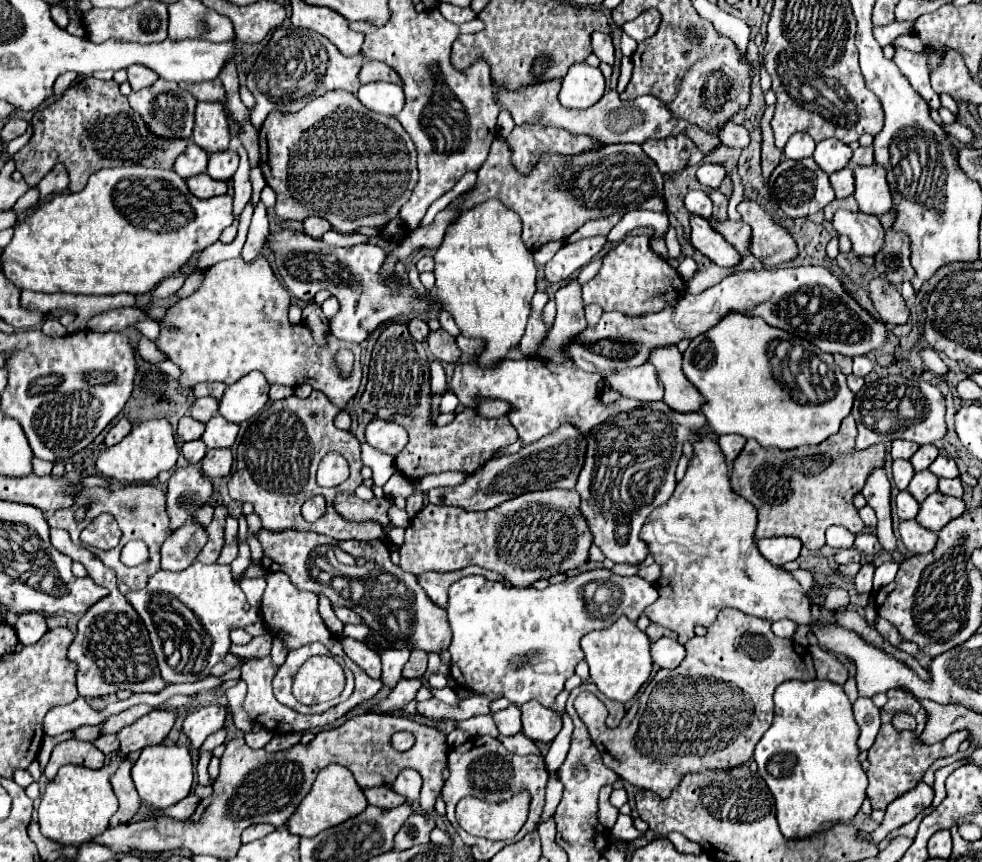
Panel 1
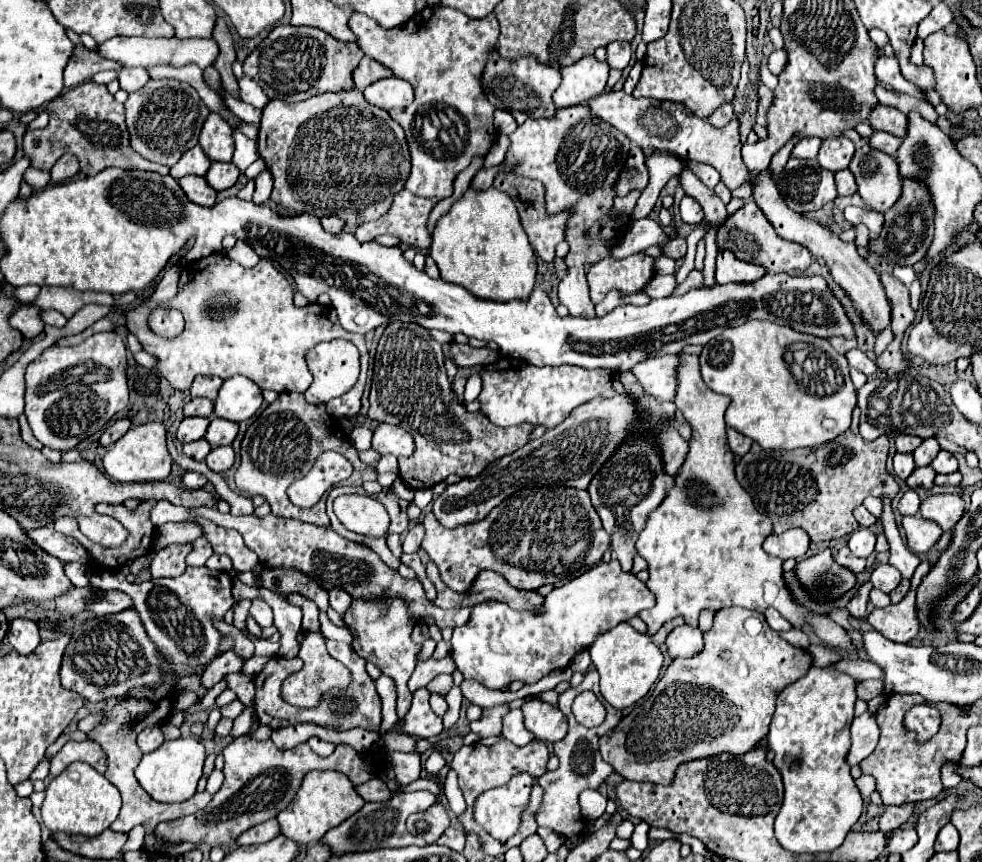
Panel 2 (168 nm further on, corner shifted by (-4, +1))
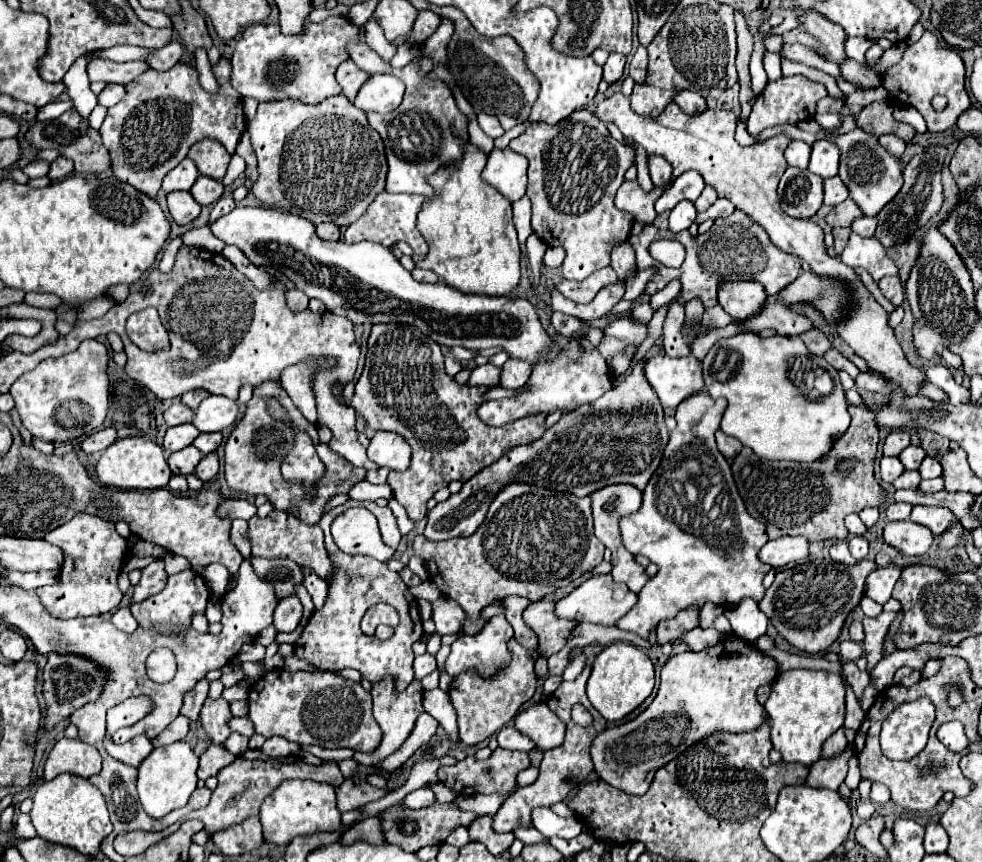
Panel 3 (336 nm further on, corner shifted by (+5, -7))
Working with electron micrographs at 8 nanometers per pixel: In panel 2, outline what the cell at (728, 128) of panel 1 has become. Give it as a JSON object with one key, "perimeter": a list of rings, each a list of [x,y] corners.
{"perimeter":[[[726,103],[726,105],[722,105],[720,109],[716,109],[716,111],[708,117],[708,121],[710,121],[714,127],[726,127],[734,117],[736,117],[736,115],[734,115],[734,107],[732,107],[730,103]]]}

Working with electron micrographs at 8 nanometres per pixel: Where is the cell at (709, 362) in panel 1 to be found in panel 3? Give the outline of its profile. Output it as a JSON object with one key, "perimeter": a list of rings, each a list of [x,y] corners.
{"perimeter":[[[741,333],[721,339],[703,359],[705,389],[713,399],[727,399],[721,421],[723,433],[739,439],[745,447],[751,447],[761,459],[811,463],[827,455],[835,439],[849,429],[849,403],[833,367],[823,363],[823,369],[829,371],[835,387],[821,399],[807,399],[787,377],[789,359],[803,355],[809,353],[805,343],[797,337],[789,339],[775,335],[759,339],[753,333]]]}

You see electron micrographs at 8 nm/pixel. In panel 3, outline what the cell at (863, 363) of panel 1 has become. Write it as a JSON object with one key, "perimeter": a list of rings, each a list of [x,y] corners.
{"perimeter":[[[829,349],[823,357],[825,357],[825,361],[827,361],[831,367],[835,367],[837,371],[841,371],[841,369],[843,369],[843,371],[847,371],[853,379],[855,379],[855,377],[857,377],[860,373],[860,370],[855,367],[849,359],[845,359],[845,357],[843,357],[837,349]]]}

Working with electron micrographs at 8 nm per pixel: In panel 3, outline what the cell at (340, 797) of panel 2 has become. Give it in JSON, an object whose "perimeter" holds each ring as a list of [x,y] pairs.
{"perimeter":[[[289,779],[283,781],[261,807],[263,837],[275,845],[287,845],[295,835],[307,835],[315,831],[335,831],[341,827],[341,813],[335,805],[335,789],[329,783]]]}

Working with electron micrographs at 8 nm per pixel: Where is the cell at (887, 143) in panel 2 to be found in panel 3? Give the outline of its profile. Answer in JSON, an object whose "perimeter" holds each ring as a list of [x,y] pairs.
{"perimeter":[[[881,135],[879,137],[879,143],[889,151],[889,153],[893,153],[893,155],[897,155],[897,157],[901,157],[903,155],[903,151],[905,151],[905,141],[903,139],[899,139],[897,135]]]}

